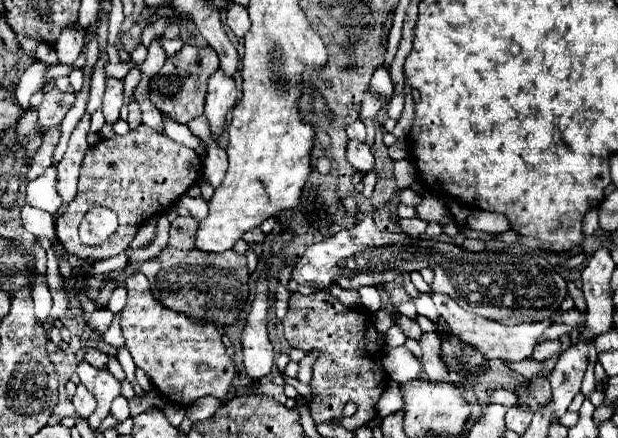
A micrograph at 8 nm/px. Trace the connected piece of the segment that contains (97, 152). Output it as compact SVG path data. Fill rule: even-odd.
M141 124L135 132L129 132L125 136L101 140L99 144L91 146L85 154L85 160L81 164L77 196L55 224L57 238L65 244L69 252L79 256L81 260L111 258L129 248L141 222L149 220L151 216L167 214L171 206L201 178L201 174L201 158L191 148L173 142L171 138L155 132L145 124ZM95 206L111 208L119 216L119 228L101 246L85 246L79 240L77 228L83 220L83 214L87 214Z

